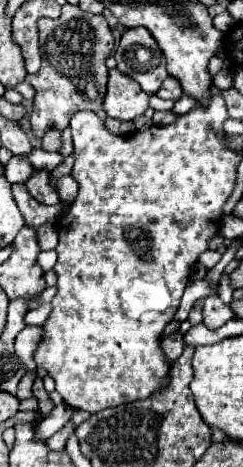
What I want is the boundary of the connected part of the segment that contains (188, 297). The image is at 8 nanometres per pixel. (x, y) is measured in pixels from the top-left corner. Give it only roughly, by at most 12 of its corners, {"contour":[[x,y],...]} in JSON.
{"contour":[[205,279],[191,281],[183,293],[174,319],[186,320],[193,303],[211,289]]}

